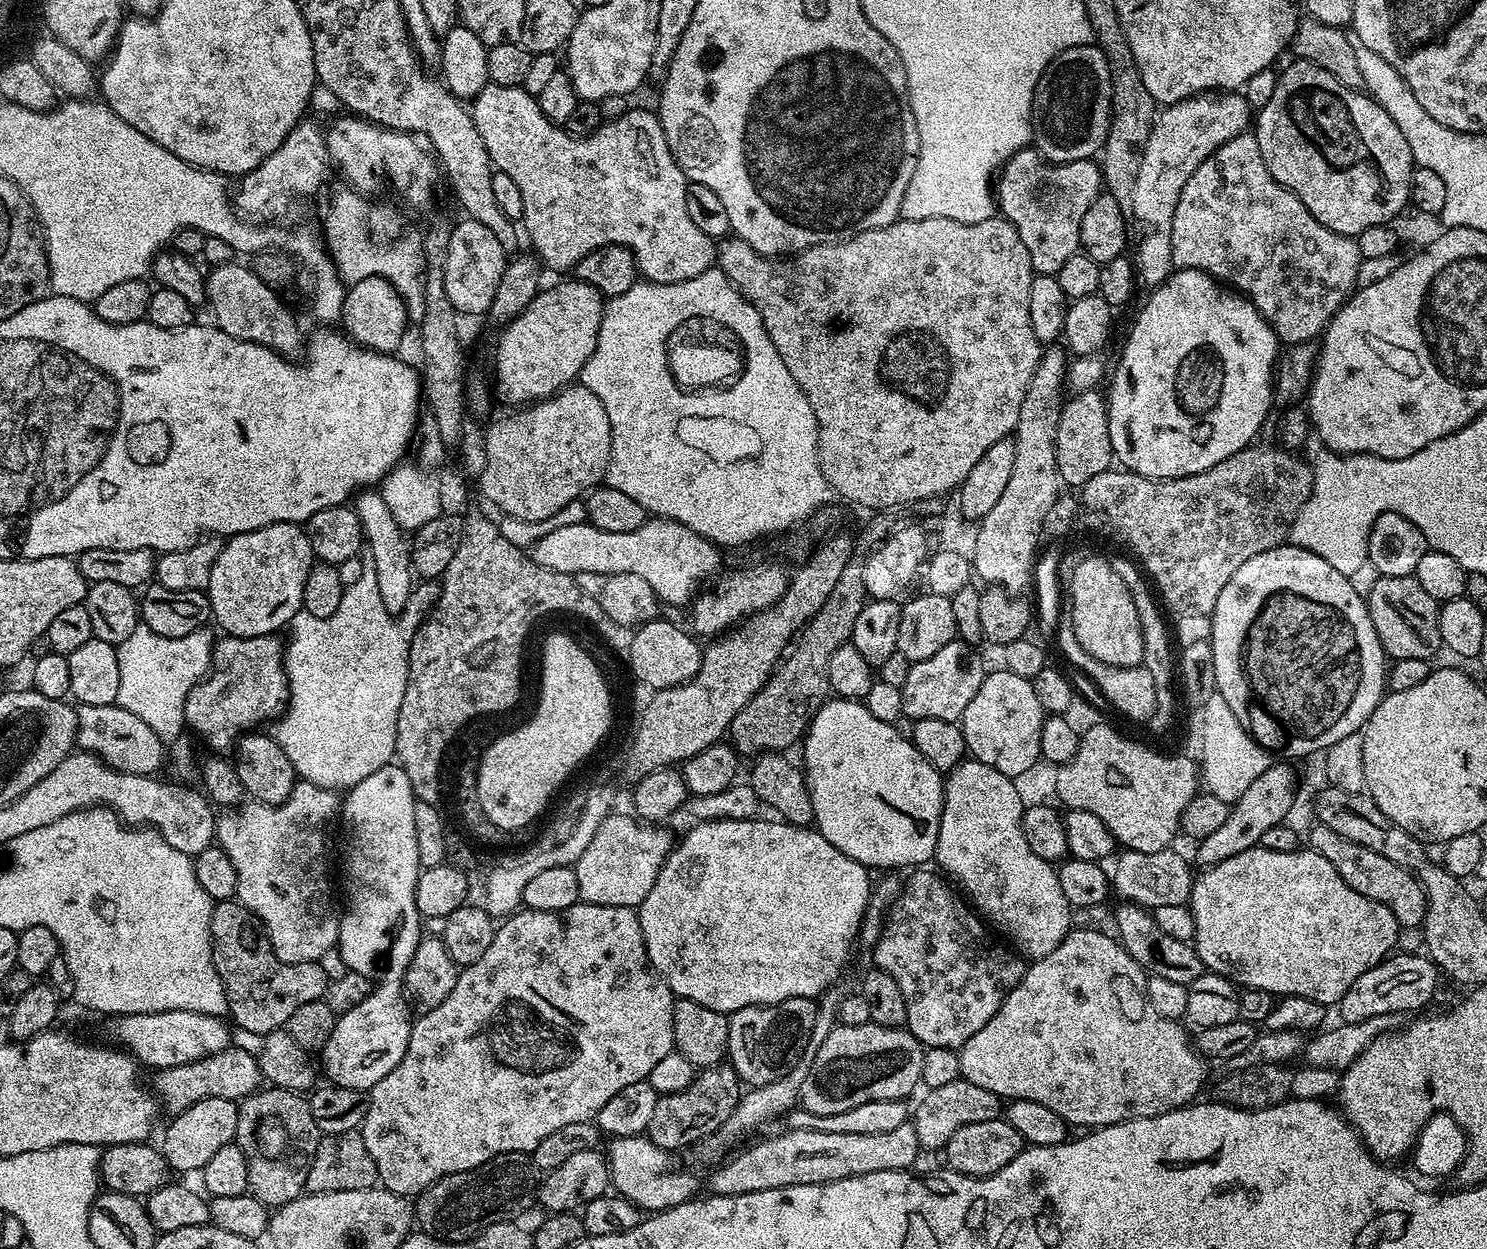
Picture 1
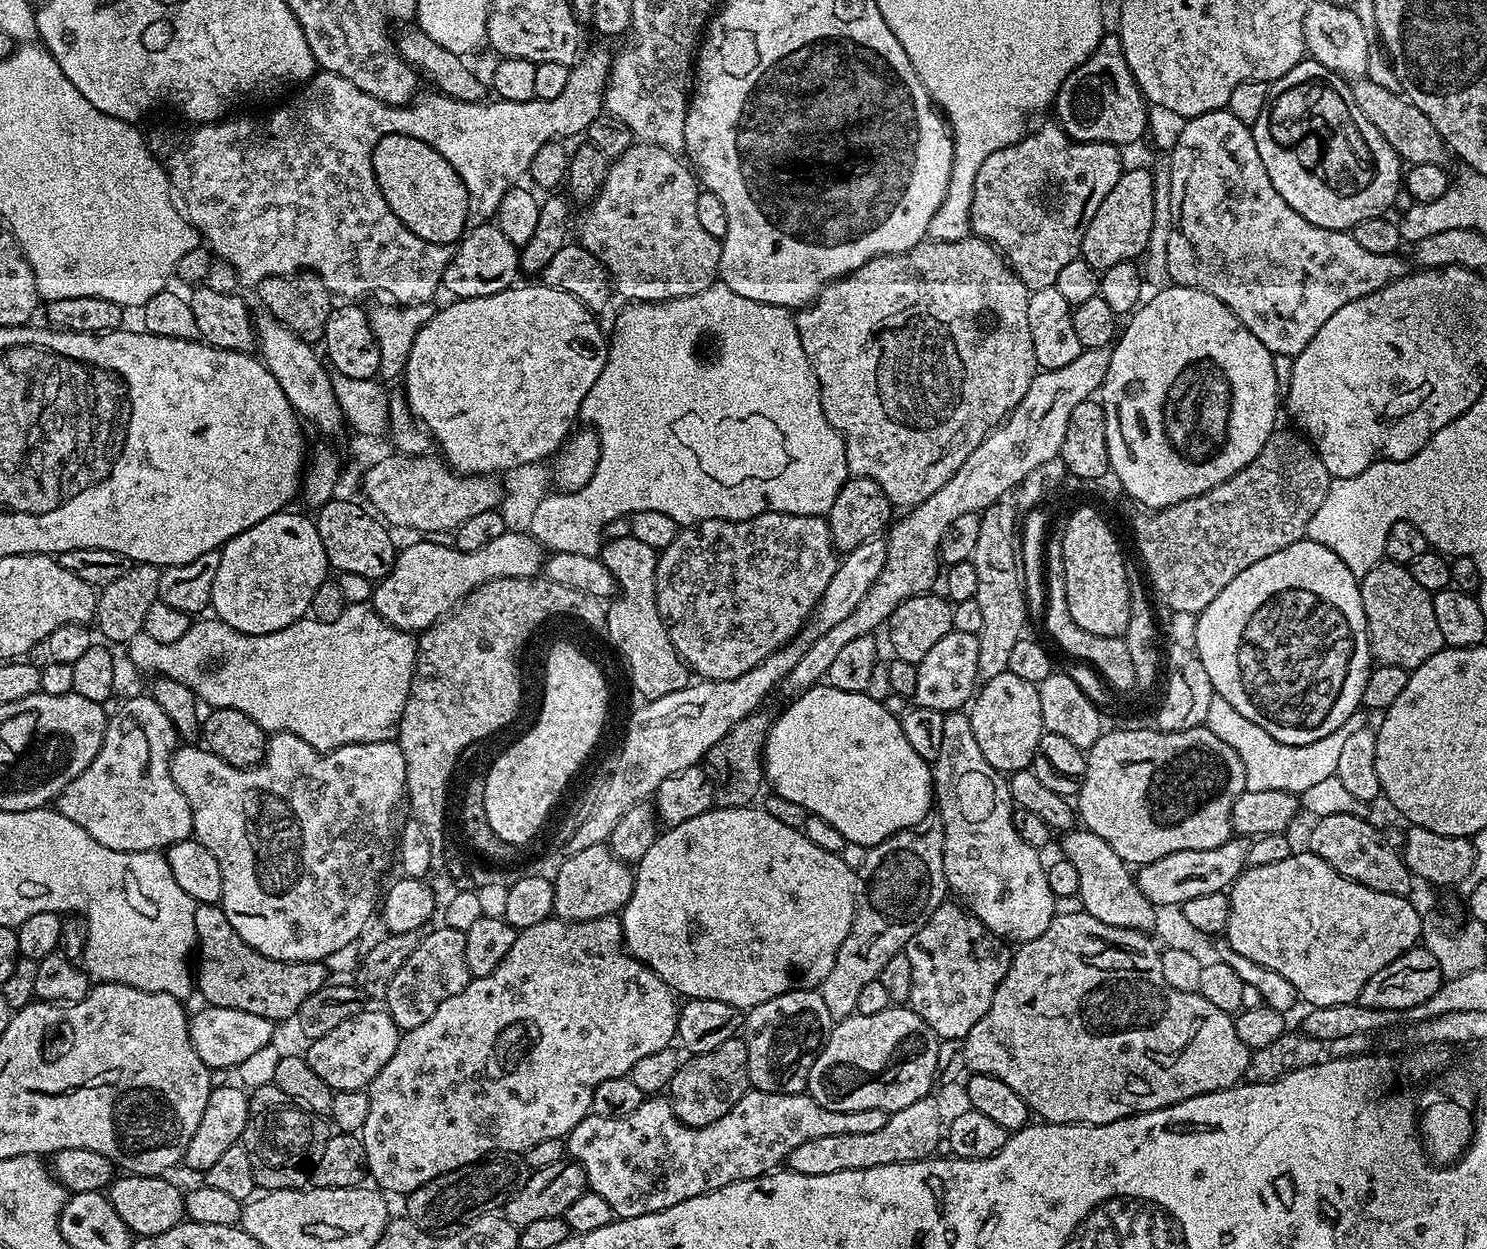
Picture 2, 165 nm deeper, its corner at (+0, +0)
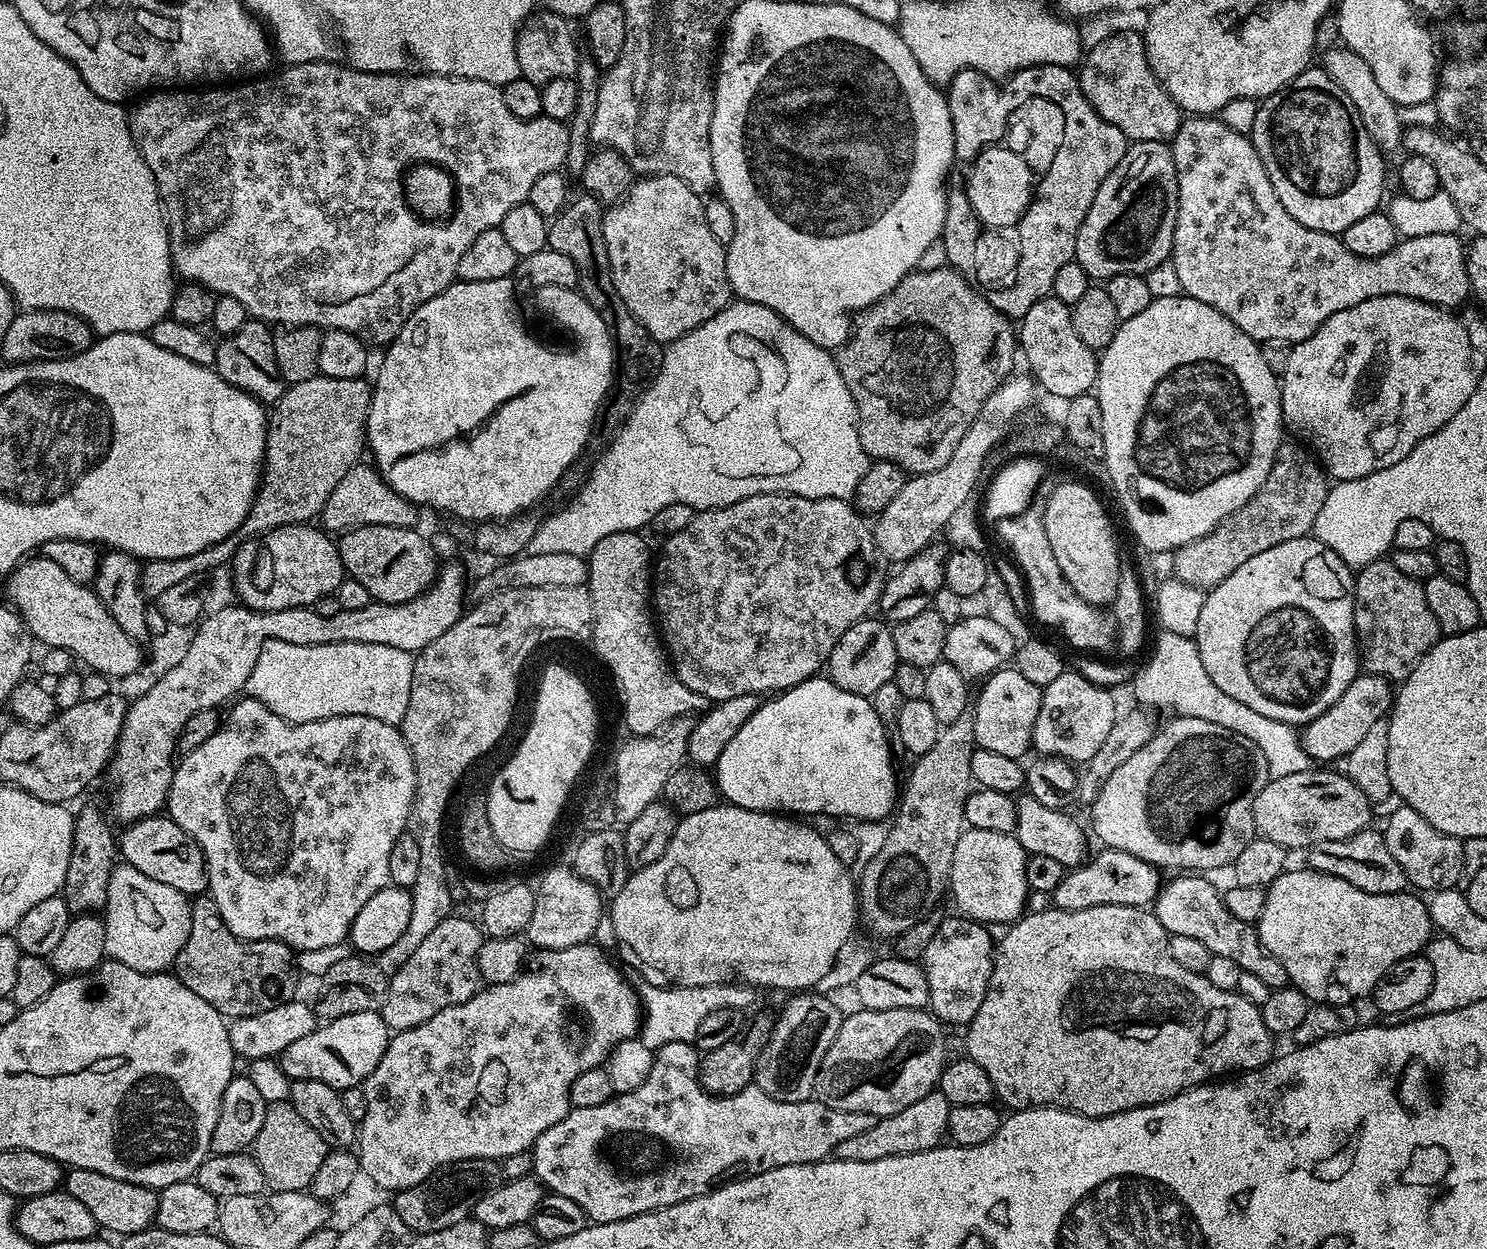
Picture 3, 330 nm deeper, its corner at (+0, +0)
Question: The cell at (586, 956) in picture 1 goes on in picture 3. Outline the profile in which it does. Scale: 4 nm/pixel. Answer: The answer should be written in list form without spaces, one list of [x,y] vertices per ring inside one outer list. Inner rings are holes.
[[[595,942],[570,946],[566,950],[550,950],[549,948],[539,949],[539,951],[527,961],[526,970],[521,972],[519,976],[515,976],[510,982],[506,982],[505,984],[490,984],[481,987],[480,991],[474,994],[474,998],[470,998],[458,1006],[450,1006],[450,1010],[441,1010],[439,1014],[434,1014],[434,1018],[430,1018],[430,1022],[422,1022],[422,1026],[414,1026],[405,1032],[395,1033],[395,1035],[389,1039],[388,1045],[386,1046],[386,1054],[382,1054],[382,1062],[378,1062],[378,1066],[374,1066],[374,1070],[365,1078],[362,1085],[364,1093],[366,1094],[366,1118],[362,1118],[358,1122],[358,1155],[360,1157],[361,1173],[363,1173],[365,1177],[369,1176],[378,1187],[385,1188],[389,1194],[395,1194],[404,1188],[418,1186],[418,1182],[430,1178],[430,1174],[434,1174],[439,1168],[445,1168],[447,1164],[453,1164],[459,1160],[495,1160],[497,1162],[502,1162],[510,1154],[529,1151],[532,1145],[536,1143],[538,1137],[546,1130],[550,1130],[550,1126],[554,1126],[554,1122],[562,1122],[562,1118],[566,1118],[566,1114],[570,1111],[568,1099],[570,1098],[570,1086],[574,1082],[574,1078],[578,1078],[578,1074],[586,1074],[586,1070],[594,1070],[595,1068],[601,1067],[601,1065],[607,1061],[608,1054],[611,1052],[614,1045],[623,1040],[633,1039],[633,1037],[639,1033],[642,1023],[642,1005],[637,989],[635,987],[632,989],[631,986],[628,985],[627,978],[616,969],[615,962],[612,961],[604,951],[605,949]]]

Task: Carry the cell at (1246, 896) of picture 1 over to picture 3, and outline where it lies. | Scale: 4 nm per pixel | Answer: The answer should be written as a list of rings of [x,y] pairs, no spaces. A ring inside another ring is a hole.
[[[1307,866],[1294,868],[1285,870],[1268,885],[1264,893],[1264,909],[1255,926],[1262,946],[1286,966],[1291,987],[1302,990],[1309,1001],[1339,1006],[1352,1004],[1359,996],[1371,997],[1378,982],[1391,968],[1406,958],[1423,953],[1433,939],[1428,906],[1419,895],[1408,890],[1394,894],[1366,894],[1366,890],[1358,890],[1358,886],[1350,886],[1350,882],[1342,878],[1315,872]]]

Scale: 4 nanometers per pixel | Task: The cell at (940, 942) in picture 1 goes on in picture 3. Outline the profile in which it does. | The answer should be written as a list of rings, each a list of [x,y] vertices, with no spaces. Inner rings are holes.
[[[963,914],[948,916],[937,923],[934,939],[926,946],[922,967],[928,987],[928,1008],[937,1020],[948,1024],[966,1026],[978,1014],[982,998],[992,973],[994,939],[991,931],[978,920],[969,920]]]

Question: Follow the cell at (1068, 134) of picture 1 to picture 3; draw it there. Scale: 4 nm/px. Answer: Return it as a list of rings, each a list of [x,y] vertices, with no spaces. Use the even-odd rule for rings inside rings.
[[[1139,31],[1116,32],[1087,49],[1078,68],[1080,89],[1106,122],[1118,126],[1129,141],[1171,141],[1182,123],[1182,110],[1160,85],[1148,61],[1144,37]]]

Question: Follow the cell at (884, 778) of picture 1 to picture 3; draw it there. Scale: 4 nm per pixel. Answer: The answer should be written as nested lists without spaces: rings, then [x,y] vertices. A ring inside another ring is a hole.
[[[827,678],[803,680],[800,684],[795,684],[794,687],[786,688],[783,692],[765,699],[756,709],[756,712],[750,714],[746,726],[742,726],[742,730],[738,730],[738,734],[734,734],[734,738],[730,738],[730,742],[726,742],[726,748],[722,750],[722,754],[716,759],[714,765],[714,779],[719,795],[727,803],[736,804],[740,808],[754,810],[755,812],[799,814],[804,818],[811,818],[818,814],[830,814],[837,818],[849,816],[852,822],[883,821],[884,816],[891,817],[893,815],[898,804],[896,768],[892,765],[892,752],[888,749],[888,736],[884,733],[884,727],[886,727],[885,721],[874,710],[869,697],[850,694],[850,690],[842,690],[833,680]]]

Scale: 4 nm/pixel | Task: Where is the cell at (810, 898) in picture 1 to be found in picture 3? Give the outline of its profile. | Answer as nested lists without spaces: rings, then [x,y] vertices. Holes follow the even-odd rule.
[[[717,802],[708,809],[685,815],[677,823],[674,838],[670,838],[670,846],[662,850],[662,858],[650,862],[650,866],[635,869],[629,875],[626,886],[622,886],[622,890],[618,890],[618,894],[611,897],[610,919],[614,926],[614,937],[625,948],[625,962],[633,964],[648,979],[645,981],[656,986],[693,988],[737,983],[756,990],[781,988],[787,994],[812,990],[819,985],[822,978],[826,978],[826,974],[830,974],[830,966],[834,966],[842,946],[846,946],[853,939],[852,931],[858,925],[858,888],[854,883],[853,873],[852,876],[850,873],[850,868],[843,865],[827,846],[825,833],[815,832],[811,823],[801,822],[784,814],[755,812],[740,808],[736,804]]]

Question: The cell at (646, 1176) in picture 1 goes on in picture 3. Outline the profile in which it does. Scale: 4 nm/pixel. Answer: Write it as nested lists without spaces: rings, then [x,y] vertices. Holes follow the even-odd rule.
[[[666,1042],[666,1046],[655,1049],[655,1053],[654,1066],[650,1066],[650,1078],[646,1078],[646,1082],[642,1082],[642,1086],[638,1086],[638,1090],[613,1095],[611,1100],[602,1102],[602,1106],[572,1108],[566,1114],[566,1118],[562,1118],[562,1122],[554,1122],[554,1126],[550,1126],[550,1130],[546,1130],[538,1137],[530,1149],[535,1179],[539,1180],[551,1195],[570,1198],[570,1202],[578,1202],[578,1206],[582,1206],[582,1210],[588,1215],[591,1223],[618,1222],[638,1214],[662,1210],[666,1206],[674,1206],[678,1202],[698,1198],[729,1178],[740,1178],[745,1174],[757,1176],[766,1170],[774,1170],[778,1166],[817,1164],[819,1160],[829,1159],[846,1138],[870,1130],[870,1126],[874,1126],[874,1122],[878,1119],[874,1114],[862,1114],[858,1110],[834,1110],[834,1106],[826,1106],[821,1100],[815,1098],[809,1098],[802,1102],[778,1102],[778,1098],[770,1098],[770,1094],[766,1094],[754,1082],[748,1087],[738,1090],[738,1094],[733,1096],[712,1096],[700,1084],[701,1053],[691,1043]]]

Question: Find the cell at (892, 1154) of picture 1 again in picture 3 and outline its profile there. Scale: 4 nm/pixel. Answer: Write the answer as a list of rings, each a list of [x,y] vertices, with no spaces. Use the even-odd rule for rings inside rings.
[[[938,1090],[928,1092],[914,1106],[906,1106],[906,1110],[898,1110],[898,1114],[881,1116],[865,1130],[863,1134],[857,1134],[846,1138],[836,1148],[835,1159],[846,1162],[878,1162],[878,1158],[890,1158],[891,1156],[905,1156],[906,1154],[918,1154],[931,1148],[941,1147],[948,1130],[948,1119],[953,1105]]]

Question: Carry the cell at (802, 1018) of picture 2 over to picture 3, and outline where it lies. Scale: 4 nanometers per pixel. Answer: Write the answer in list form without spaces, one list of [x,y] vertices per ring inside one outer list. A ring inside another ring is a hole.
[[[812,990],[801,991],[789,1000],[775,1017],[770,1042],[766,1042],[756,1064],[754,1083],[778,1102],[802,1102],[813,1095],[816,1075],[838,1034],[842,1012],[836,1009],[835,999]]]

